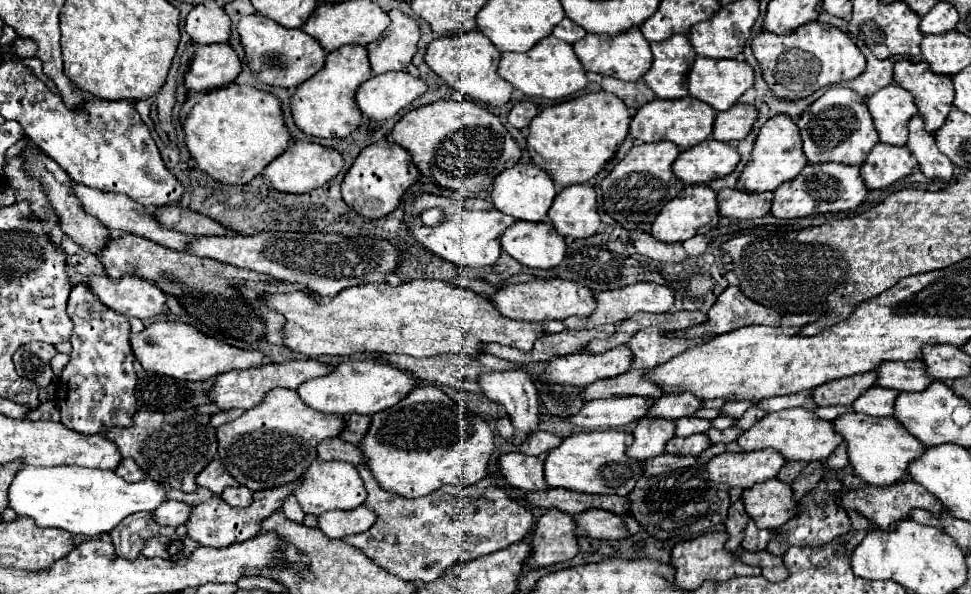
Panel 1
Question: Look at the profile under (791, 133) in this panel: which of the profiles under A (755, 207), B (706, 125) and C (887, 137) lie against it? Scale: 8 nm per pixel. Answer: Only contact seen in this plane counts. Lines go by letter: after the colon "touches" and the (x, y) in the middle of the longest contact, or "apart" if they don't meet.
A: touches (754, 192)
B: apart
C: apart

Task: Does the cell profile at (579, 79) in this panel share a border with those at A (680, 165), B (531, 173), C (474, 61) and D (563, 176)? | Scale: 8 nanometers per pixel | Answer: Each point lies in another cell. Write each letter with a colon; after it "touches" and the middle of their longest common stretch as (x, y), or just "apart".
A: apart
B: apart
C: touches (501, 76)
D: touches (561, 100)

